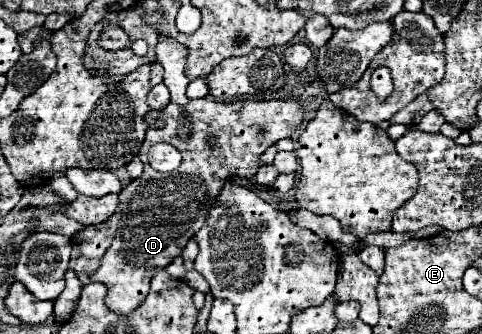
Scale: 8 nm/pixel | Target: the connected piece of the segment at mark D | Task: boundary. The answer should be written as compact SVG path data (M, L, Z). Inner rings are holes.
M194 99L191 100L186 109L170 103L168 107L164 107L162 111L148 111L146 113L146 123L150 125L146 131L146 139L140 147L140 161L144 163L144 173L134 179L130 185L126 185L120 193L120 203L116 213L110 217L110 221L96 225L94 231L86 231L86 227L82 231L78 231L72 237L72 259L70 259L70 269L76 273L76 277L80 279L82 285L88 283L104 283L108 287L108 295L104 299L106 307L118 315L128 315L130 311L134 311L146 297L148 289L150 289L150 279L154 277L154 273L158 269L164 269L166 265L170 265L186 247L186 243L202 229L204 225L204 203L216 199L224 187L224 183L228 179L240 177L240 179L248 179L252 185L256 185L256 173L260 169L260 157L262 153L278 143L280 139L286 139L292 135L292 131L296 131L302 123L304 111L298 105L298 101L288 99L288 101L234 101L234 103L218 103L212 99ZM189 112L189 119L193 122L193 131L188 141L182 141L176 135L176 127L180 123L180 117ZM156 119L164 119L166 127L164 129L156 129L152 123ZM214 139L214 147L210 147L206 141ZM154 143L170 143L174 145L180 153L182 153L182 165L172 171L172 173L160 173L150 169L148 165L148 149Z

